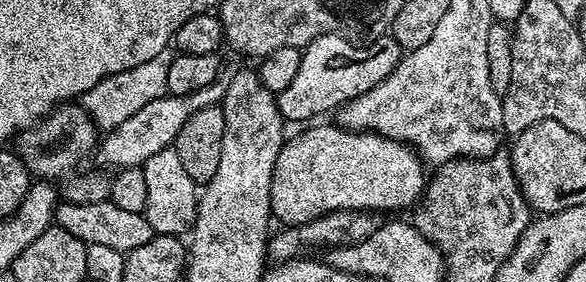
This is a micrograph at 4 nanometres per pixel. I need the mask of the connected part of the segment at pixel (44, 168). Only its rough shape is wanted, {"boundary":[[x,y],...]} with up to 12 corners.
{"boundary":[[85,109],[17,134],[35,178],[65,178],[100,141]]}

